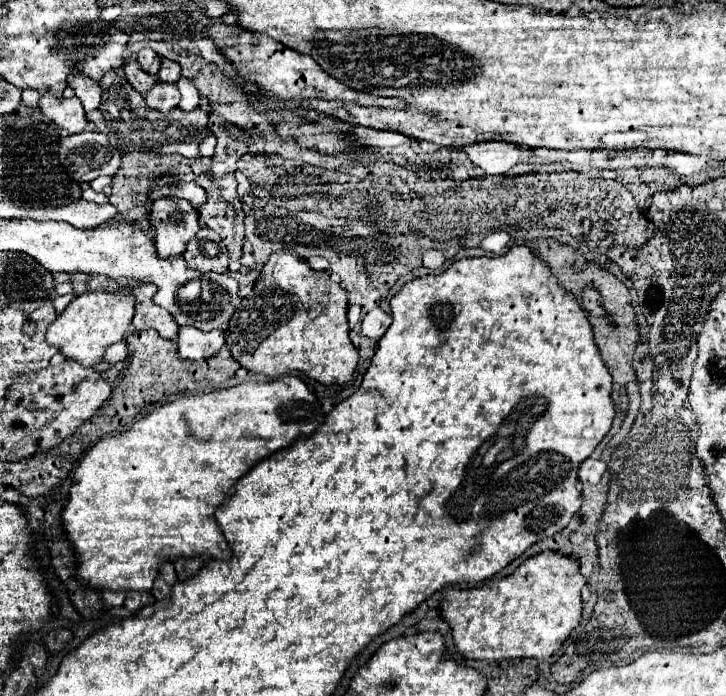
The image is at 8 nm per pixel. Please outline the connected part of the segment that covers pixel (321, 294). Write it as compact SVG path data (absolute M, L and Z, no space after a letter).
M295 252L273 254L261 270L251 294L241 300L241 306L231 316L225 332L231 356L247 370L275 378L281 374L303 372L319 384L345 384L353 378L359 356L349 338L347 324L347 290L329 278L329 272L313 270Z

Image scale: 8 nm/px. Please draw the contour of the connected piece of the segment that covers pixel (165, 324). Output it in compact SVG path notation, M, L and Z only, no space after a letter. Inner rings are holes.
M143 284L131 290L131 294L135 296L135 318L133 318L133 326L137 330L157 330L163 338L175 338L177 336L177 322L173 320L173 316L157 306L151 298L155 294L155 286L151 284Z

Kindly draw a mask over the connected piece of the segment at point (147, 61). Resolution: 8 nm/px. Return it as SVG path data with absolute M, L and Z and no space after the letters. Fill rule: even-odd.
M145 48L137 54L137 62L139 66L149 72L149 74L157 74L159 72L159 66L161 66L161 56L157 56L151 48Z

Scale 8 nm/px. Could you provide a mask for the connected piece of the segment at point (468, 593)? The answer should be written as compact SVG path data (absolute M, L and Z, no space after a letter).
M541 552L527 558L513 574L501 580L489 580L477 588L451 588L449 596L441 602L441 616L453 628L455 648L465 658L503 662L513 658L537 658L545 660L553 656L561 644L569 638L571 630L579 626L583 600L581 590L587 578L579 572L579 562L571 556L561 556L557 552Z

